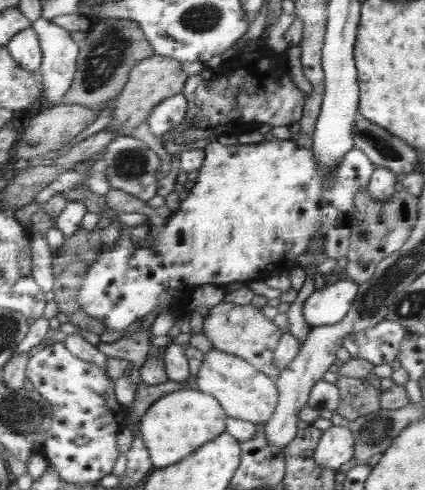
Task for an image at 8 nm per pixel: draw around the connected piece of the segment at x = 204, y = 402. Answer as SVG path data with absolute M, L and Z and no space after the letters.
M195 389L175 391L159 399L143 418L143 436L155 467L167 468L187 459L227 431L228 415L215 397Z

